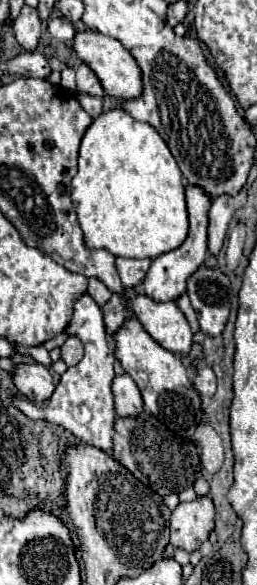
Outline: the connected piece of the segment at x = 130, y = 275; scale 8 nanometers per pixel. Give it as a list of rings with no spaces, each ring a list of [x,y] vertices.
[[[117,258],[117,272],[119,272],[119,278],[121,278],[121,284],[125,288],[131,288],[131,286],[139,286],[151,266],[151,260],[149,258],[143,258],[143,260],[129,260],[129,258]]]

